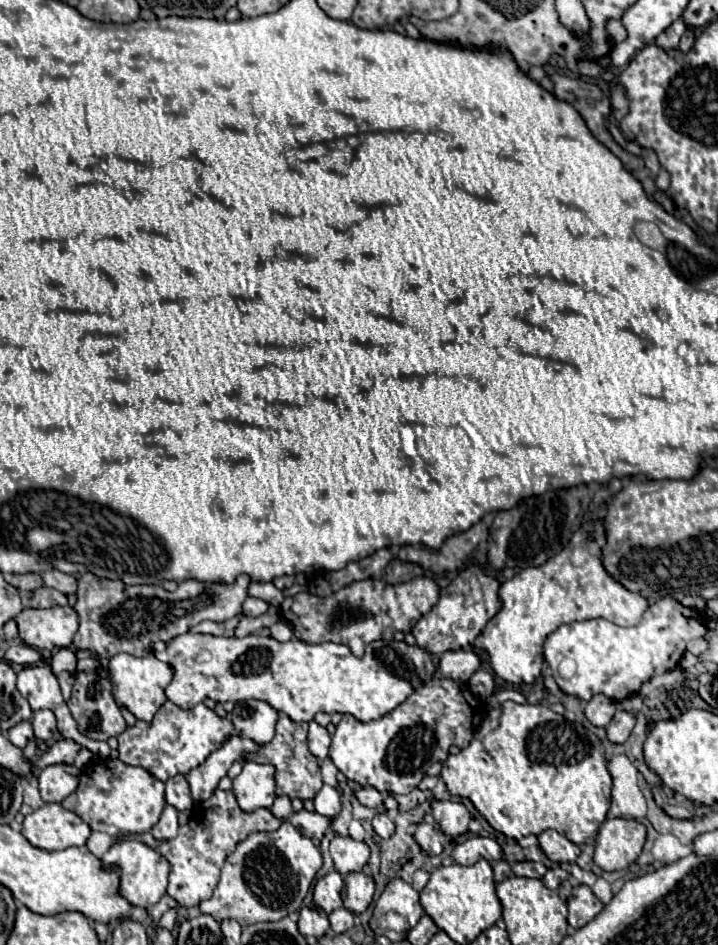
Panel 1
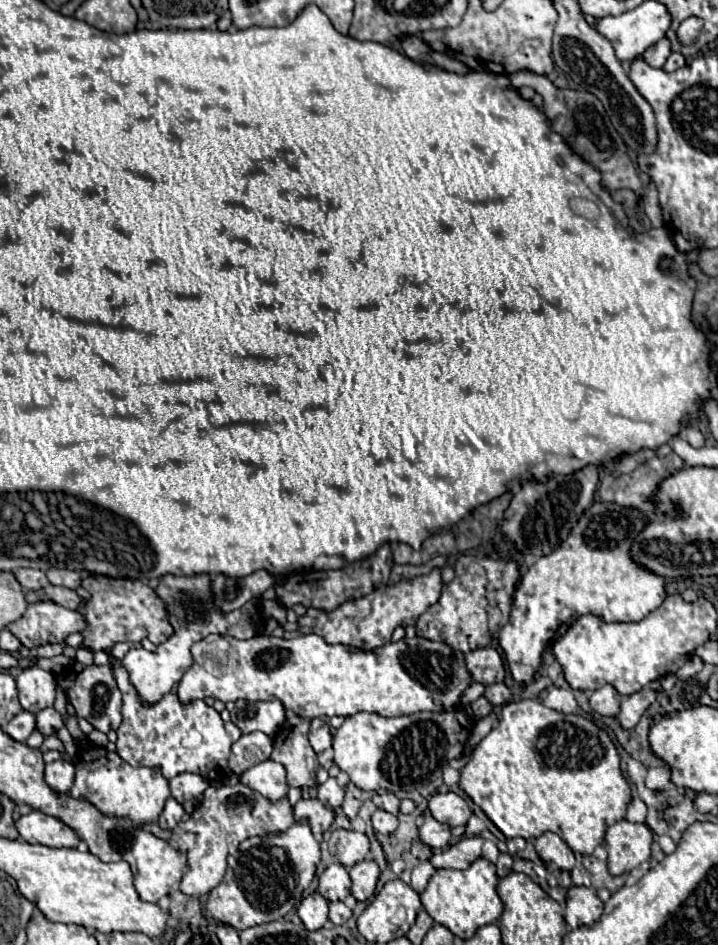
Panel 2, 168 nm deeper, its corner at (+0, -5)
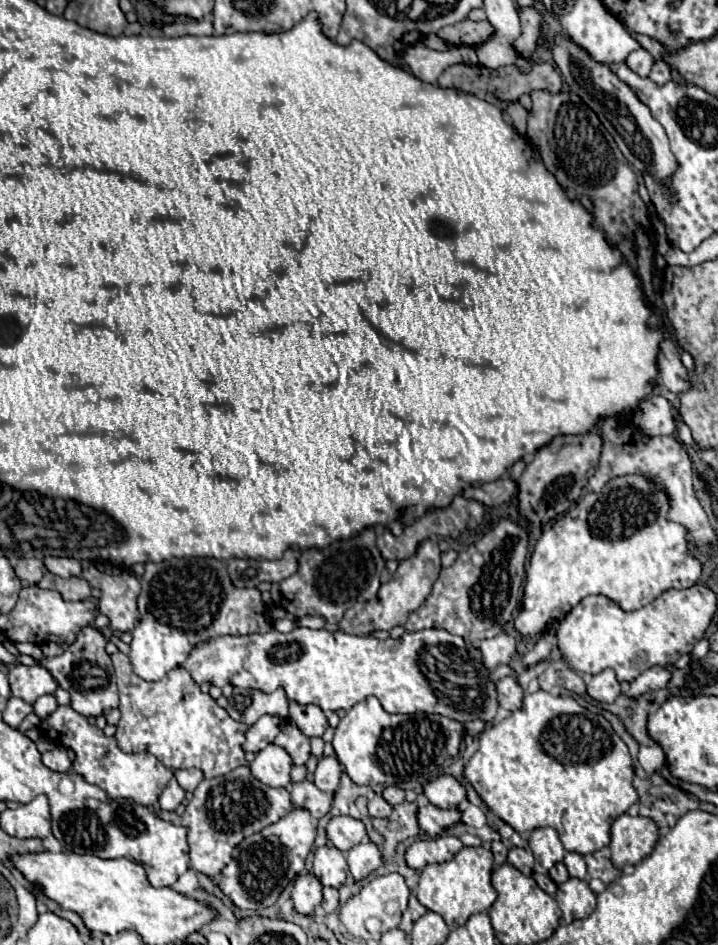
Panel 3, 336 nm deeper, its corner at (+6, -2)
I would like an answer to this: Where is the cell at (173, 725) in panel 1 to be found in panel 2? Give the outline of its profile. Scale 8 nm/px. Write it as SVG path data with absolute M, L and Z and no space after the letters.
M115 665L113 675L115 675L115 681L123 695L123 707L121 707L123 723L117 731L117 737L119 737L117 753L121 759L125 759L133 767L145 765L145 767L159 769L165 779L173 779L175 775L185 773L185 771L197 773L205 781L221 781L227 775L227 755L229 755L231 745L241 737L239 727L235 727L233 723L227 725L221 719L221 715L213 707L209 707L205 701L197 699L195 703L187 703L187 705L179 703L175 691L171 691L171 695L165 695L159 703L155 703L155 707L143 707L143 703L139 703L139 695L135 695L135 689L131 687L131 683L127 679L127 671L123 671L121 665Z

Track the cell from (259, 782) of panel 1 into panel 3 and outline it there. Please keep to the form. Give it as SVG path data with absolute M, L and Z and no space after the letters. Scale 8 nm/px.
M269 744L267 748L263 748L257 758L249 764L253 776L257 776L263 784L269 786L289 786L291 784L291 768L293 768L293 760L287 754L285 748L277 746L277 744Z

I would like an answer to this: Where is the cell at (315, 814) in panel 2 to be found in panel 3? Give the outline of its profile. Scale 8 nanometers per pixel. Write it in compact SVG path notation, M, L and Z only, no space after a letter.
M311 780L291 784L291 802L297 808L305 808L313 818L321 818L331 808L331 794L319 790Z

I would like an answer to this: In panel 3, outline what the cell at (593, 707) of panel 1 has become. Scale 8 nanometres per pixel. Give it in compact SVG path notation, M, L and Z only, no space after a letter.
M607 668L595 674L587 684L587 694L599 702L615 702L615 698L621 694L621 684L615 678L615 672Z

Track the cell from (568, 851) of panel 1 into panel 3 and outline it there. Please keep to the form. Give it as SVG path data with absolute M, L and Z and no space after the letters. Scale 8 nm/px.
M537 828L531 832L529 836L529 850L533 852L535 860L549 870L551 866L555 866L557 862L561 862L565 858L565 848L559 840L559 834L553 828Z

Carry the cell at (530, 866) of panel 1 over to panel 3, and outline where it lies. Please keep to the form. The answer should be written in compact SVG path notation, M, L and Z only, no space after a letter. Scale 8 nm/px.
M512 848L507 855L507 863L517 866L526 876L532 876L535 858L532 852L524 848Z

